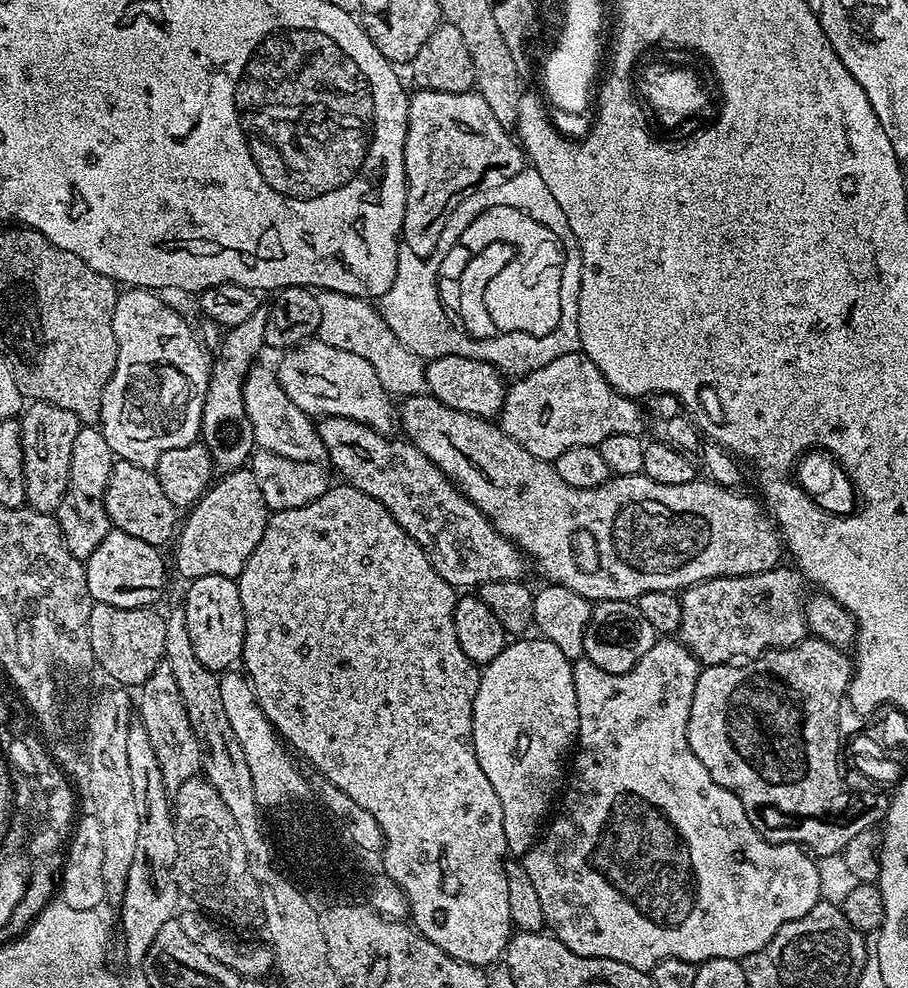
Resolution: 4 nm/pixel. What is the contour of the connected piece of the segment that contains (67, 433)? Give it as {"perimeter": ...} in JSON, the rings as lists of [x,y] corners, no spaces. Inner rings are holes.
{"perimeter":[[[37,400],[29,405],[19,417],[26,486],[24,498],[27,507],[52,514],[62,502],[62,494],[66,494],[70,458],[74,454],[74,438],[78,438],[78,430],[82,425],[77,416],[70,414],[70,410],[62,410],[62,406],[48,404],[45,400]]]}

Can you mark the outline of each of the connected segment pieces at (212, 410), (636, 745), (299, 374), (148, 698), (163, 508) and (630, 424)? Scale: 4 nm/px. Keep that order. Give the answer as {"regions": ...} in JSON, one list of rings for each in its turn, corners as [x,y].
{"regions":[[[[261,310],[251,318],[246,318],[246,322],[241,322],[239,326],[227,329],[223,333],[224,341],[220,344],[220,353],[214,356],[210,364],[199,439],[210,450],[213,465],[224,474],[245,467],[257,447],[254,426],[250,426],[250,418],[246,414],[244,380],[257,363],[256,355],[262,350],[265,351],[267,317],[267,311]]],[[[676,638],[657,639],[656,644],[650,646],[650,650],[646,650],[646,654],[642,654],[642,658],[638,658],[638,662],[626,674],[610,674],[594,666],[594,662],[587,658],[573,663],[580,735],[570,764],[570,775],[562,792],[564,805],[556,817],[551,817],[553,820],[552,825],[551,820],[547,825],[548,833],[541,840],[537,839],[529,852],[524,853],[522,863],[538,890],[545,925],[553,936],[578,955],[615,958],[617,962],[627,962],[629,966],[649,970],[666,958],[682,958],[693,962],[714,958],[743,961],[744,957],[762,950],[762,946],[766,946],[766,942],[770,942],[770,938],[778,934],[783,924],[802,918],[802,914],[810,914],[810,910],[814,910],[814,906],[821,901],[817,861],[801,845],[771,844],[766,838],[762,838],[762,834],[754,830],[750,818],[746,818],[742,802],[738,802],[738,798],[730,790],[718,786],[718,782],[714,782],[714,778],[706,774],[706,766],[702,766],[702,762],[694,758],[694,750],[690,750],[688,741],[688,723],[690,702],[694,698],[694,686],[700,676],[701,667],[695,654]]],[[[319,338],[304,341],[281,356],[284,357],[276,372],[279,384],[287,397],[308,416],[348,417],[370,425],[378,433],[395,433],[398,420],[393,397],[380,384],[380,378],[368,360],[353,352],[334,348]]],[[[162,662],[146,682],[139,685],[140,716],[139,723],[146,730],[146,738],[150,746],[154,746],[154,755],[158,758],[158,770],[162,770],[164,785],[169,793],[175,794],[192,776],[202,768],[202,753],[196,742],[196,735],[190,726],[190,718],[186,718],[186,706],[182,702],[182,690],[178,690],[178,682],[174,682],[174,670],[170,670],[167,662]]],[[[117,459],[113,463],[110,482],[106,486],[104,495],[104,505],[113,528],[122,530],[126,534],[134,534],[134,538],[142,538],[142,542],[164,546],[168,539],[171,541],[177,535],[178,510],[174,502],[166,498],[155,471],[134,466],[134,462]]],[[[577,350],[554,358],[546,366],[521,375],[516,385],[504,393],[504,405],[498,417],[500,429],[518,442],[532,456],[554,462],[570,446],[597,446],[610,434],[643,433],[646,416],[635,399],[623,396],[606,382],[606,378]]]]}

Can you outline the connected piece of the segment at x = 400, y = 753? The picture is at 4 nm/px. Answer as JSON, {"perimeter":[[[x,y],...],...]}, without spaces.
{"perimeter":[[[340,482],[337,488],[336,485],[329,487],[322,498],[306,506],[272,512],[266,530],[254,554],[250,554],[238,583],[244,611],[242,668],[272,727],[320,771],[319,775],[323,779],[345,791],[374,816],[383,836],[383,875],[403,890],[404,897],[408,899],[410,920],[416,931],[458,962],[477,966],[495,965],[503,957],[508,940],[514,933],[504,869],[509,855],[510,833],[502,830],[502,802],[498,802],[494,786],[490,786],[486,774],[482,774],[482,766],[478,766],[478,754],[474,754],[472,749],[472,703],[478,694],[481,669],[473,660],[466,658],[466,654],[462,654],[462,646],[458,646],[458,634],[454,626],[457,589],[450,587],[442,574],[434,570],[418,542],[414,542],[414,538],[410,538],[406,530],[398,526],[382,502],[370,498],[370,494],[362,494],[362,490],[347,482]]]}

